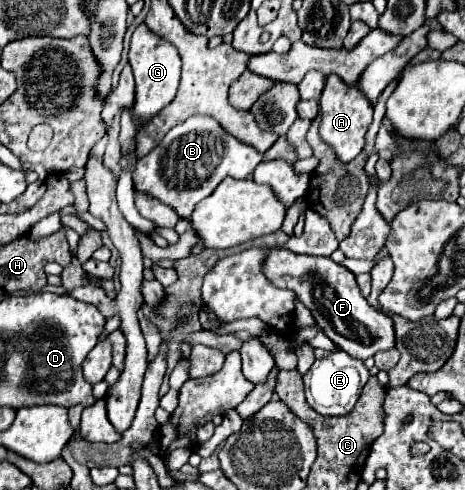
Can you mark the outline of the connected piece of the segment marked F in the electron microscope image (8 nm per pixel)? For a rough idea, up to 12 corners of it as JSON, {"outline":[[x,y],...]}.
{"outline":[[271,250],[265,276],[311,310],[337,350],[393,348],[393,320],[327,256]]}

